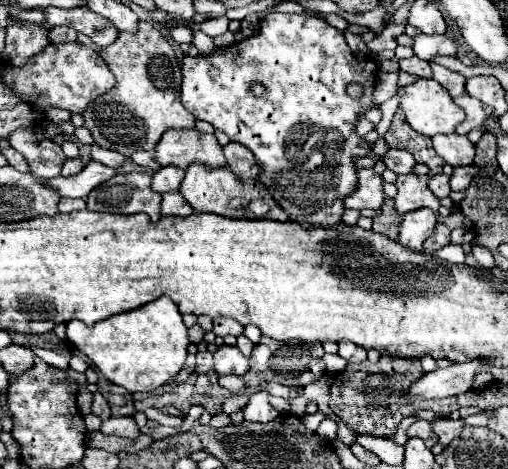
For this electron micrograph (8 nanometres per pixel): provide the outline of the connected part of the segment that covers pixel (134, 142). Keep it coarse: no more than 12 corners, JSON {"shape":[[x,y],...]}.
{"shape":[[139,20],[101,48],[117,80],[83,112],[99,146],[131,156],[167,128],[179,102],[175,50]]}

